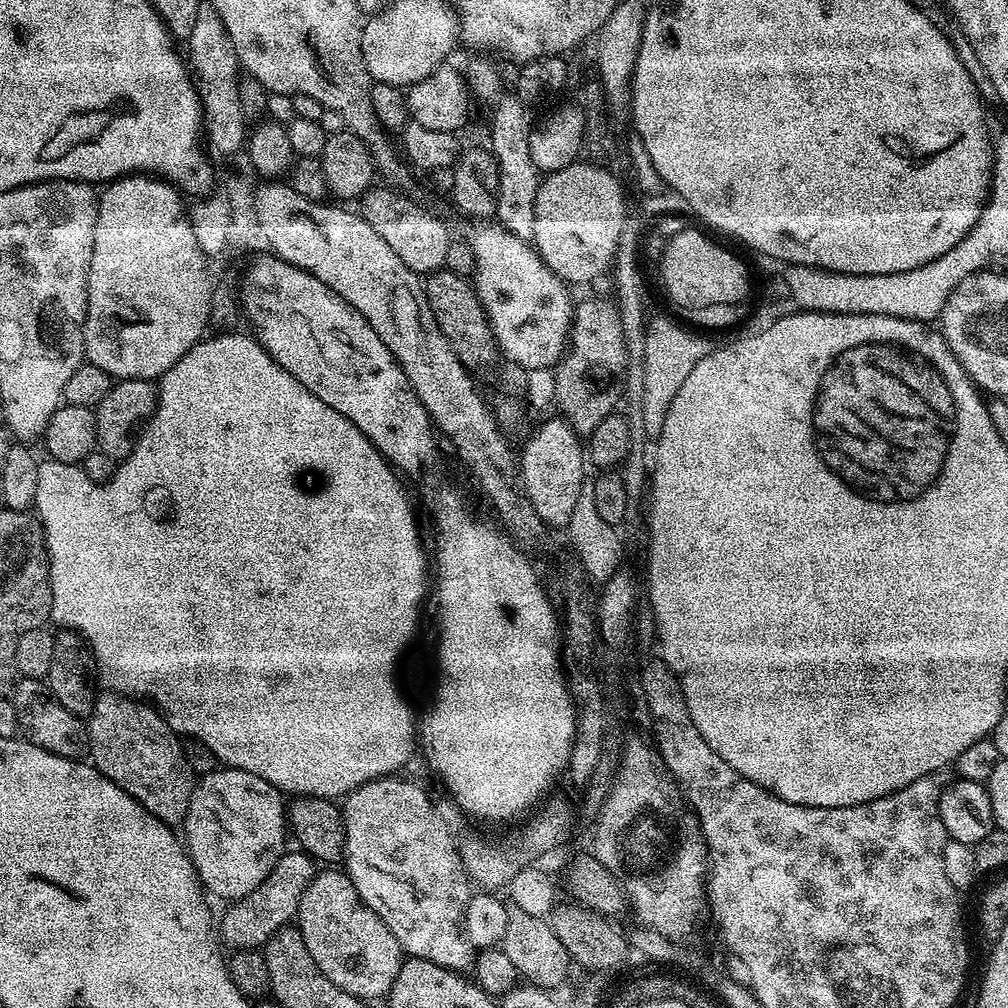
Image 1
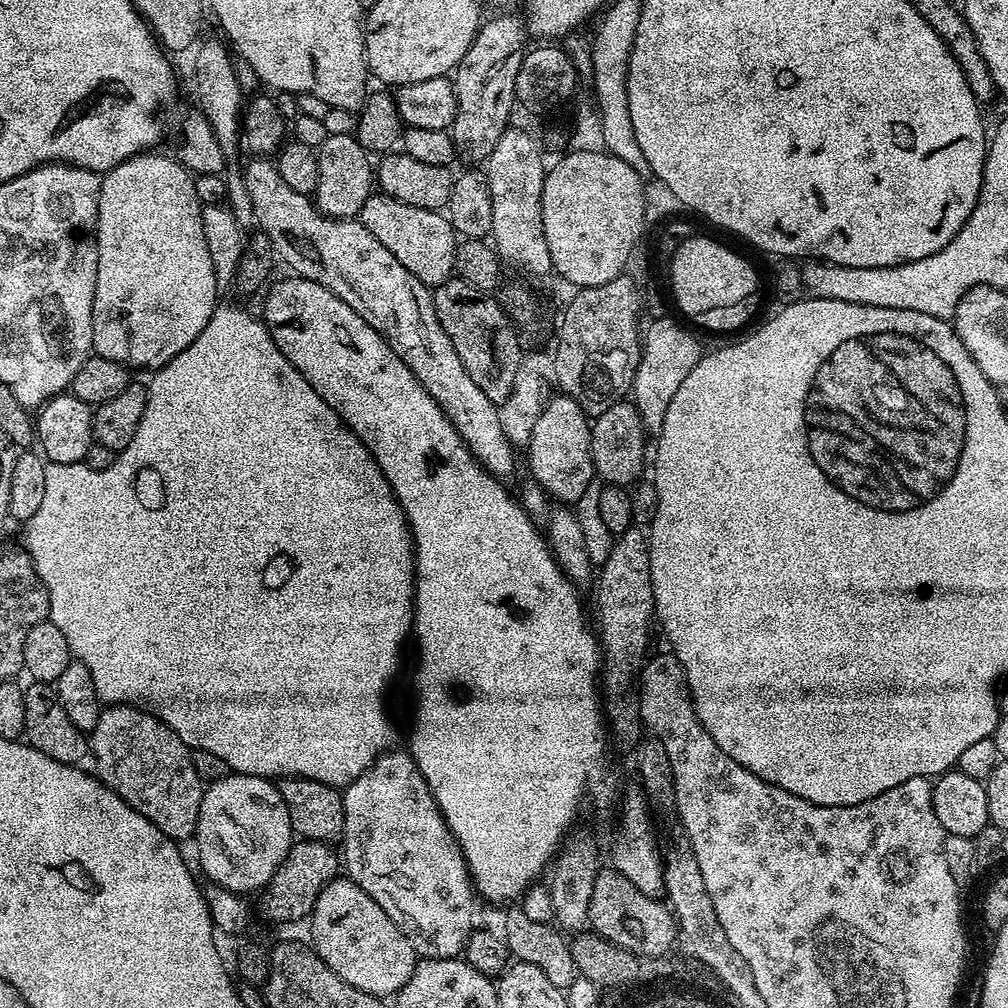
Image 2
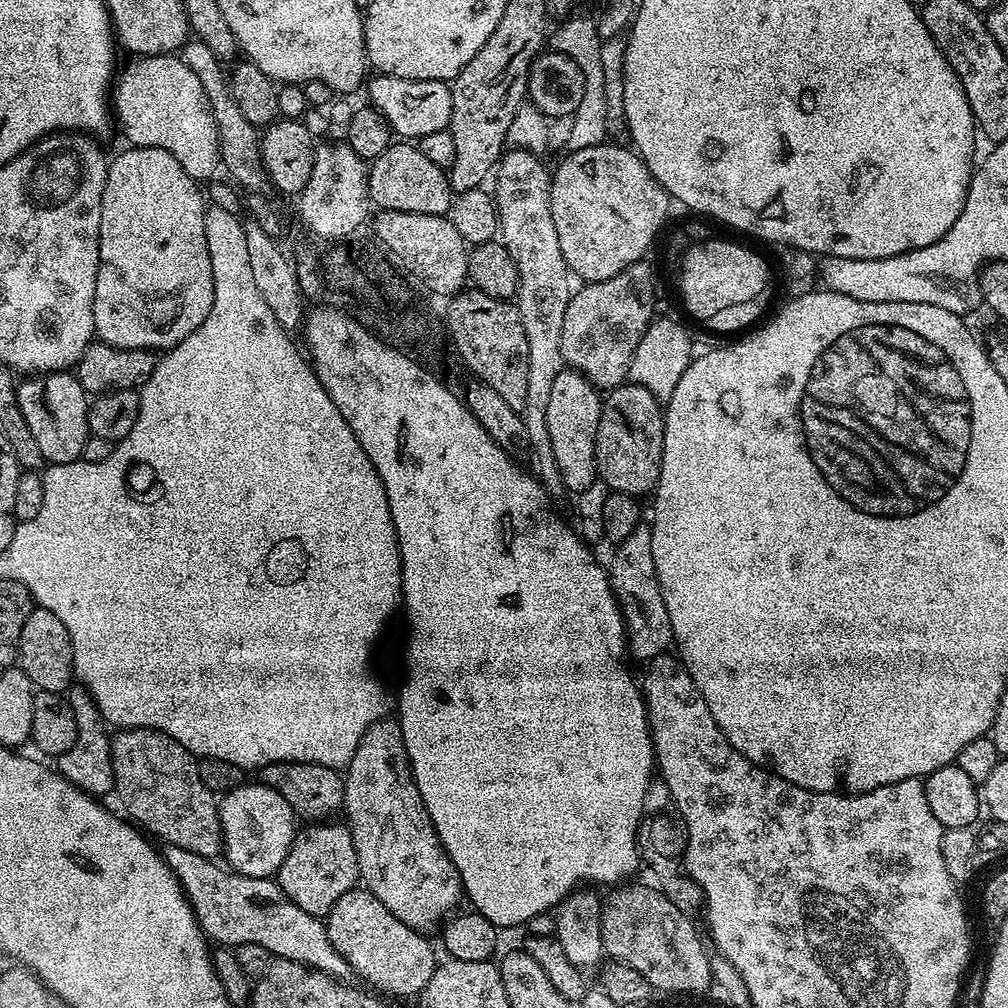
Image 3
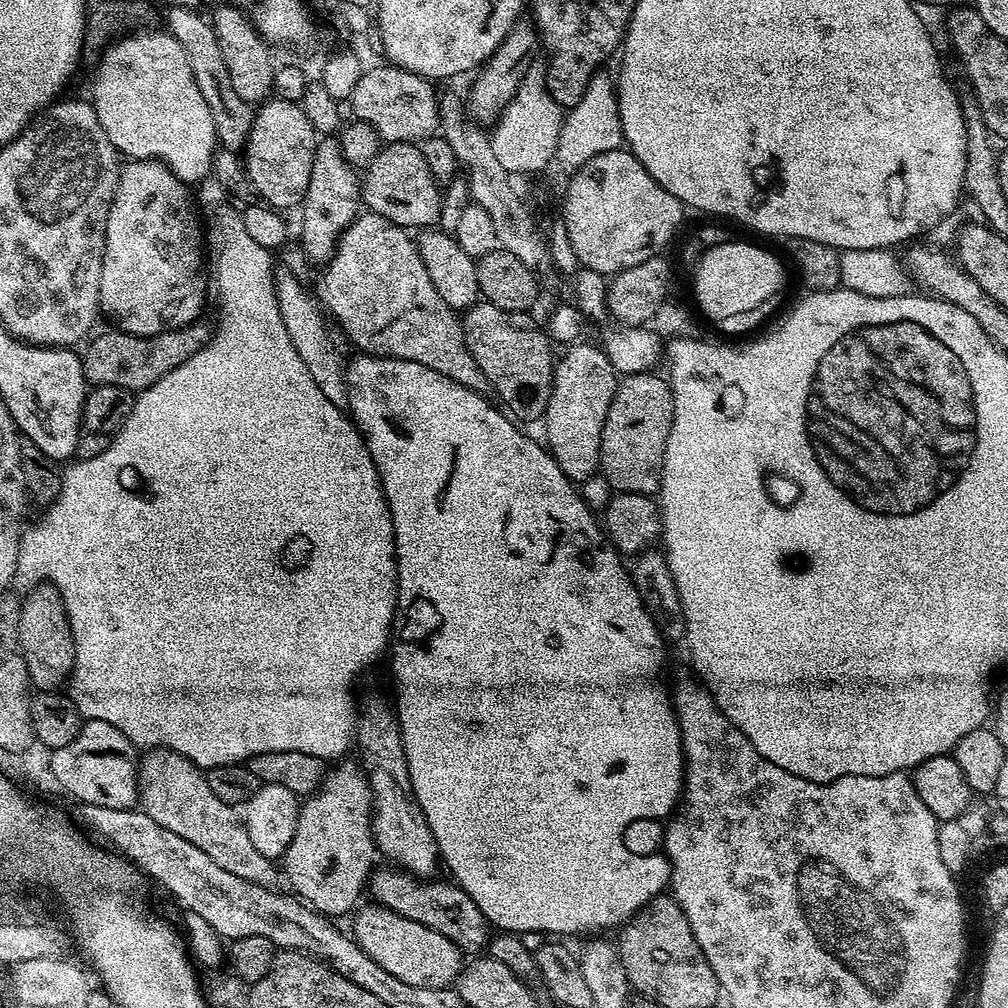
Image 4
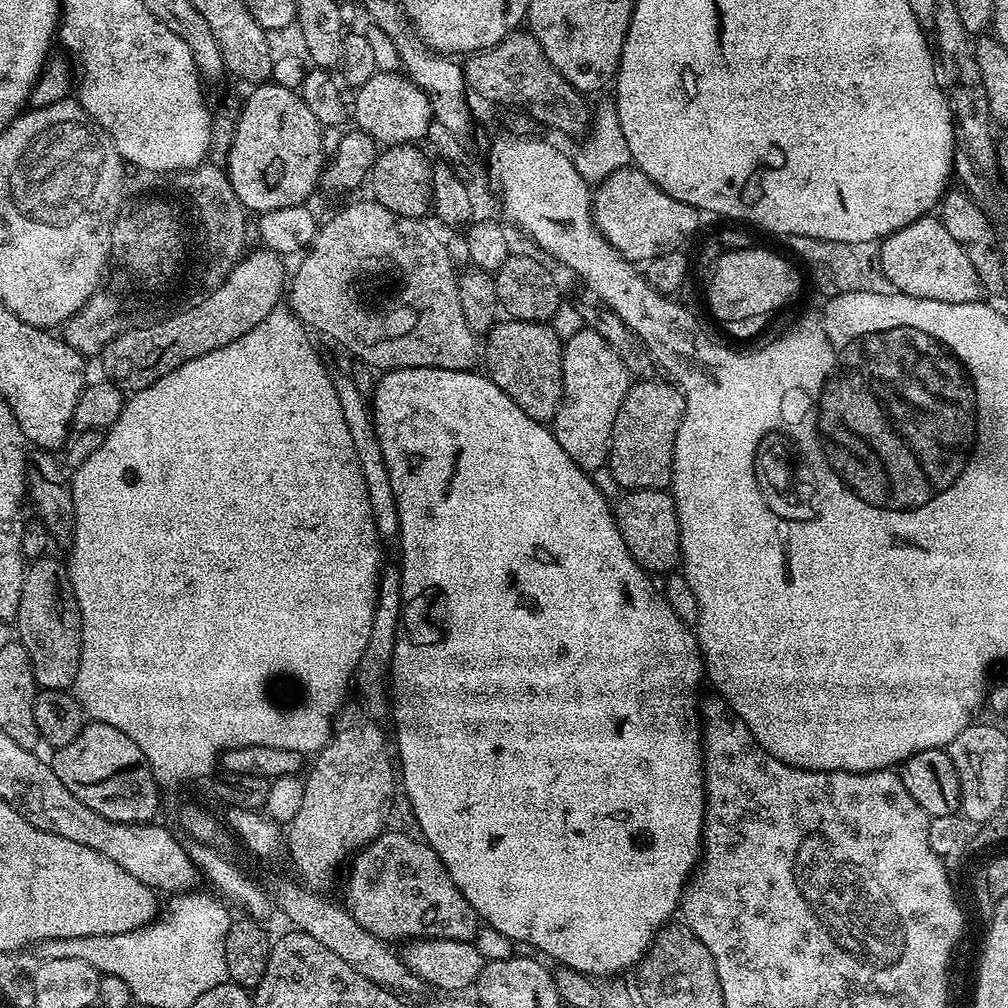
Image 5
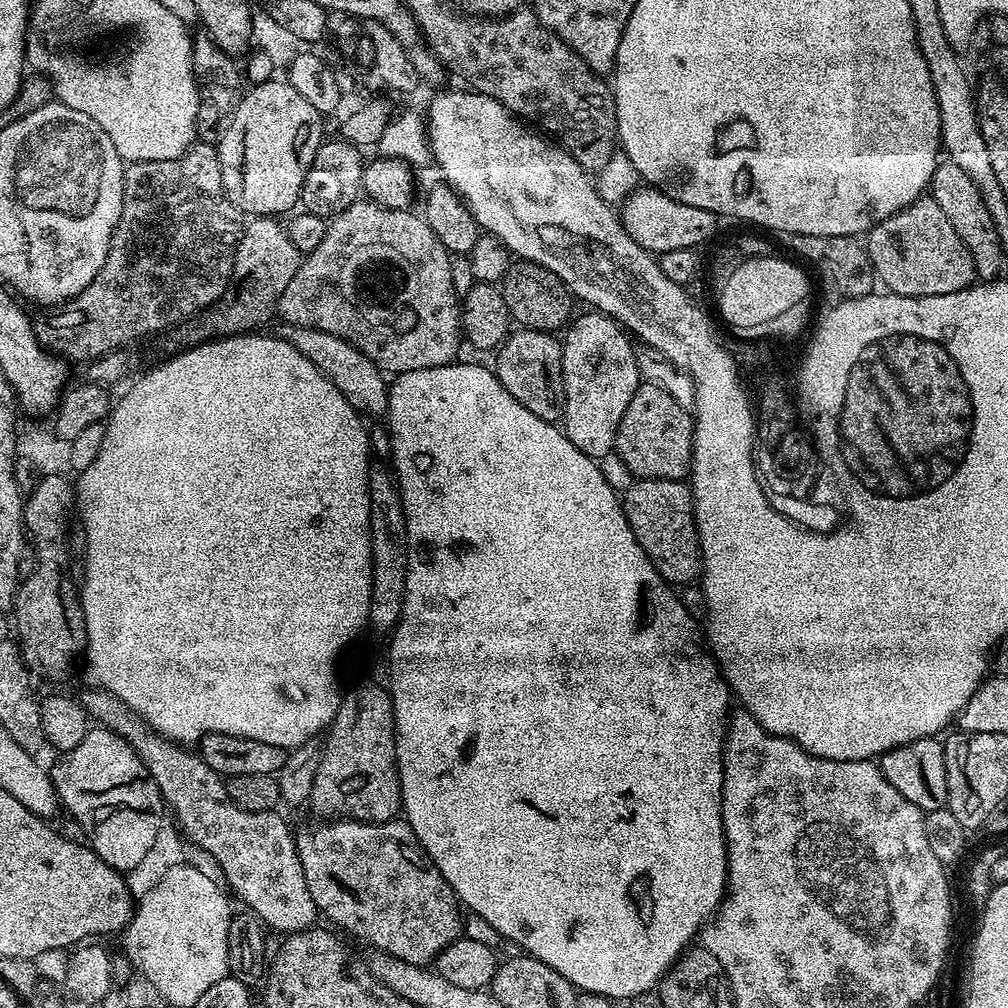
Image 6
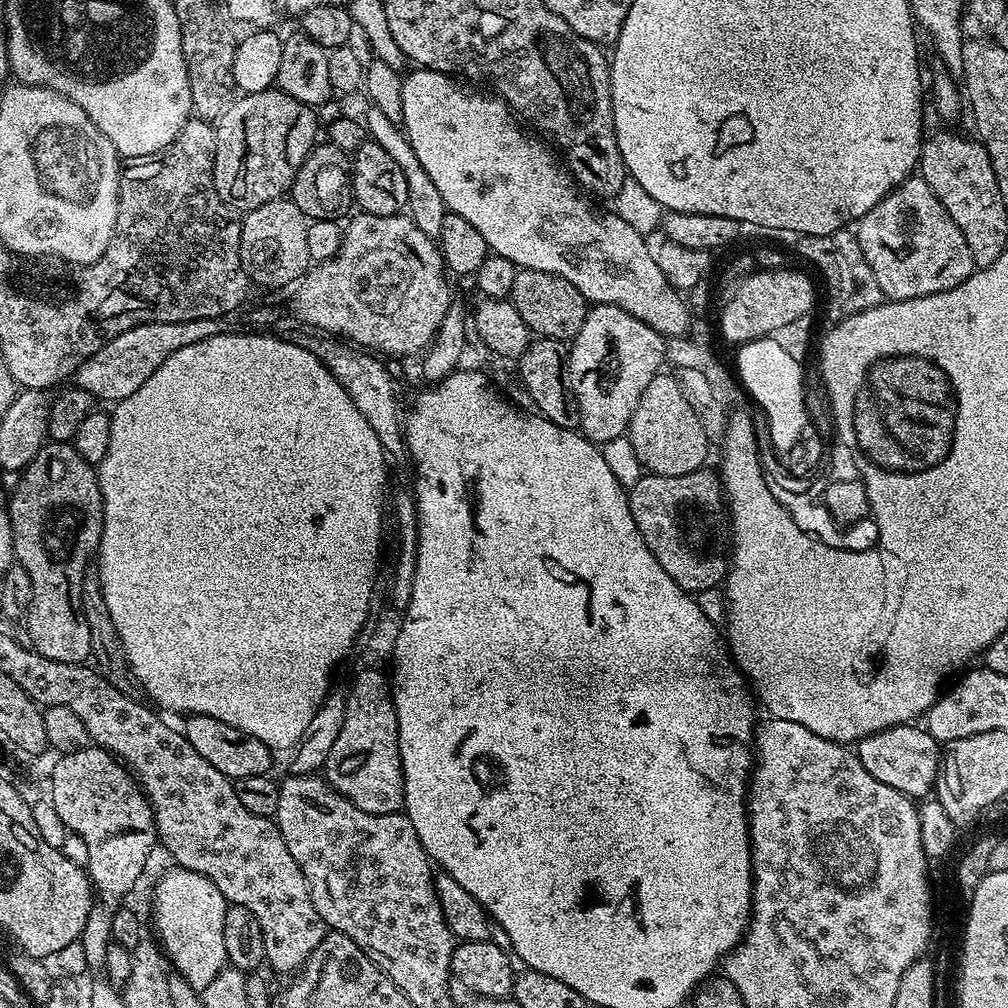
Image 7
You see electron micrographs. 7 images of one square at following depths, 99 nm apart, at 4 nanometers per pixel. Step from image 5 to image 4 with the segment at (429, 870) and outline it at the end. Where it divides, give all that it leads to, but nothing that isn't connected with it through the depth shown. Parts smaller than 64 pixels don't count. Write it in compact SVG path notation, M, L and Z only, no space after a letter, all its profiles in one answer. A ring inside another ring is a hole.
M395 866L377 867L370 877L371 899L383 908L394 910L406 918L414 918L414 922L422 922L430 926L430 930L438 930L450 942L460 947L461 953L476 954L485 947L490 940L490 925L488 919L474 906L474 898L466 894L454 882L447 879L432 878L421 882L417 877ZM448 883L448 884L447 884ZM472 952L472 953L468 953Z

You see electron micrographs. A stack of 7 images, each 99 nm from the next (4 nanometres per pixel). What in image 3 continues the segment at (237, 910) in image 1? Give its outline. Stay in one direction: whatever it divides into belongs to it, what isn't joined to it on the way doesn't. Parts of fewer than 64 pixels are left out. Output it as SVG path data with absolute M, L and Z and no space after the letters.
M312 822L295 833L295 840L286 854L278 873L280 889L294 902L302 906L306 914L327 917L329 910L360 880L358 854L354 850L352 830L347 823Z

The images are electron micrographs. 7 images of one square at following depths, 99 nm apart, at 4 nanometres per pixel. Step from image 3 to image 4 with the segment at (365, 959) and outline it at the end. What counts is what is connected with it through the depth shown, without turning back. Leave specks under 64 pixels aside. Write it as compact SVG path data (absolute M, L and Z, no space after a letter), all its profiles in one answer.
M378 903L366 904L351 917L350 935L367 956L382 966L382 970L394 974L394 978L402 978L402 982L410 986L427 988L449 987L459 977L462 953L457 944L450 942L450 938L438 934L438 930L430 930L430 926L422 922L414 922L414 918L406 918L394 910L383 908Z

